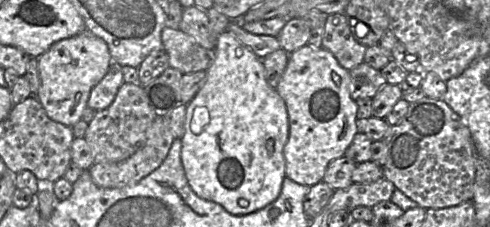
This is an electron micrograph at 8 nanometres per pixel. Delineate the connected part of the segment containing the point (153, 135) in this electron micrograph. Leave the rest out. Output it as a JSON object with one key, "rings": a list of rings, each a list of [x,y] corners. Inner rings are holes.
{"rings":[[[155,117],[147,131],[145,144],[132,156],[116,163],[93,164],[89,168],[93,182],[101,188],[135,185],[163,163],[174,140],[164,117]]]}

